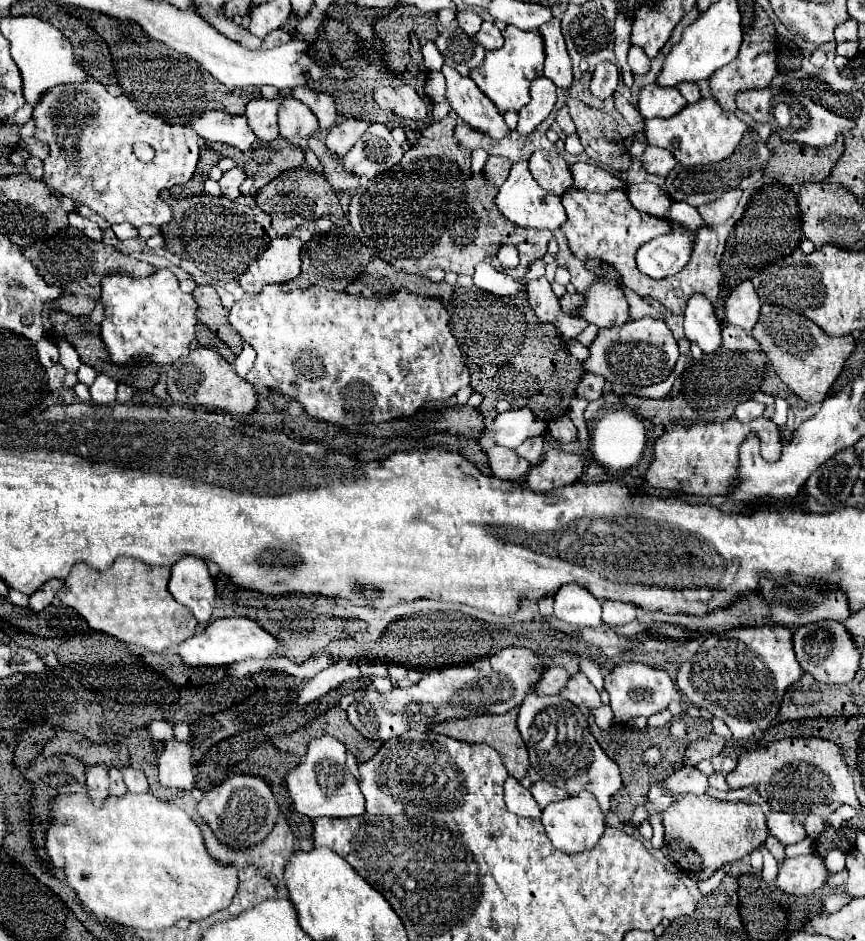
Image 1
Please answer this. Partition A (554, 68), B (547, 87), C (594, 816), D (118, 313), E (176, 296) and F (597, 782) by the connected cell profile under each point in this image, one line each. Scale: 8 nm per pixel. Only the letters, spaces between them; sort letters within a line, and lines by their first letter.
A
B
C
D E
F

